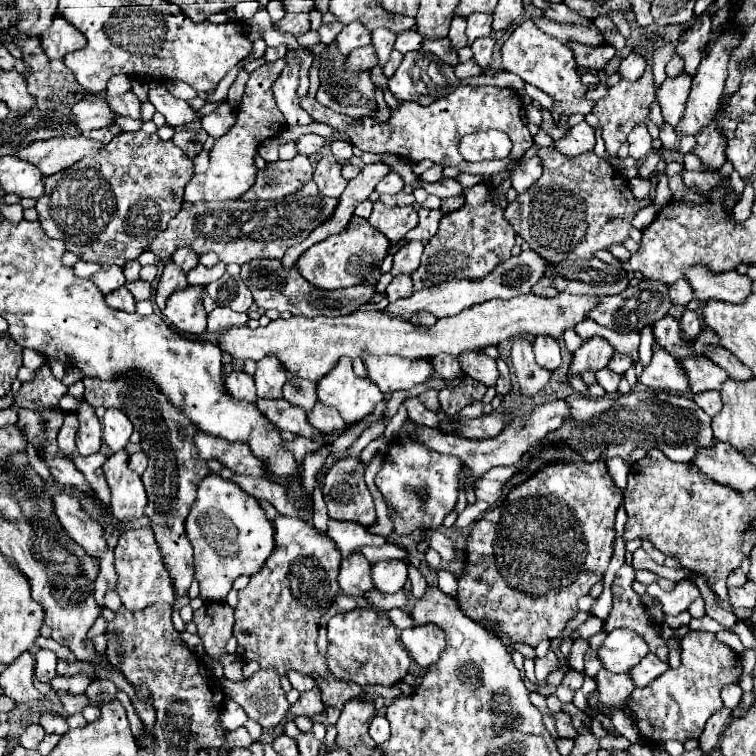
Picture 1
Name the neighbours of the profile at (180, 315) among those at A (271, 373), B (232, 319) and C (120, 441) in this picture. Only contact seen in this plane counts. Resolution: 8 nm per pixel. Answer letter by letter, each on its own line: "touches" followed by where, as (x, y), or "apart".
A: apart
B: touches (207, 323)
C: apart

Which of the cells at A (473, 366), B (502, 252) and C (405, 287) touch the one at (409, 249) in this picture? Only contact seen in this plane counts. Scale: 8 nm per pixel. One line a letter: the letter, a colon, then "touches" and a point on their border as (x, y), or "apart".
A: apart
B: touches (420, 257)
C: touches (403, 273)

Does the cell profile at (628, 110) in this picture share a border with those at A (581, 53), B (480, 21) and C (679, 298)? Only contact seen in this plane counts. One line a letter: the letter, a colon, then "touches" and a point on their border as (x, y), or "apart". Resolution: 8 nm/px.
A: apart
B: apart
C: apart

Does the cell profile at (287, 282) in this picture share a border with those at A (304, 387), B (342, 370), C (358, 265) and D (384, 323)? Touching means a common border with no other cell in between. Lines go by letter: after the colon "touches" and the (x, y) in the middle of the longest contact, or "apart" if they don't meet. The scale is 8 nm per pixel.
A: apart
B: apart
C: touches (329, 290)
D: touches (324, 315)

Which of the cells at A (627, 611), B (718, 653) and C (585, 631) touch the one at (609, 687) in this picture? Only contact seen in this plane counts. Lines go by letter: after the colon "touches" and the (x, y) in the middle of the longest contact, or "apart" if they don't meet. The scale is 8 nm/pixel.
A: apart
B: touches (627, 697)
C: apart

